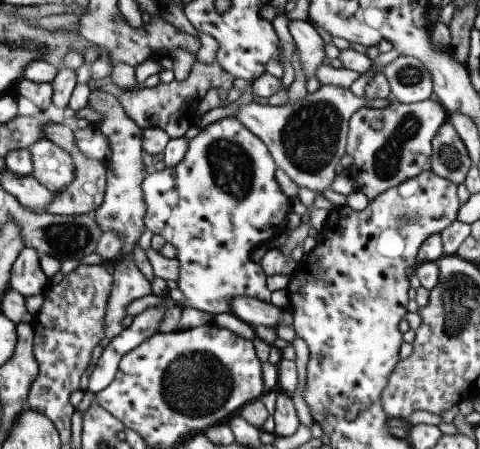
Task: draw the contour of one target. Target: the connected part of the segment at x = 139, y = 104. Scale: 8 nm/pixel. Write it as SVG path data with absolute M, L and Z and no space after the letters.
M194 59L186 79L175 84L165 85L158 90L141 86L136 91L128 90L128 92L118 95L117 99L120 107L124 109L126 117L130 117L142 130L144 128L160 128L170 138L178 138L184 135L187 127L200 121L202 114L196 112L196 107L206 91L216 87L222 88L224 91L233 91L232 81L234 78L232 74L222 69L215 59L208 64Z

